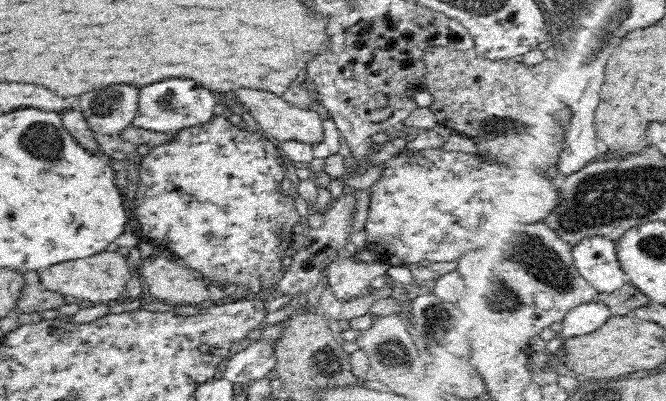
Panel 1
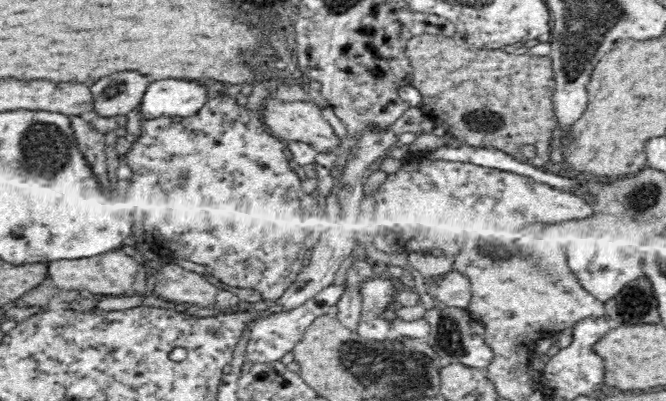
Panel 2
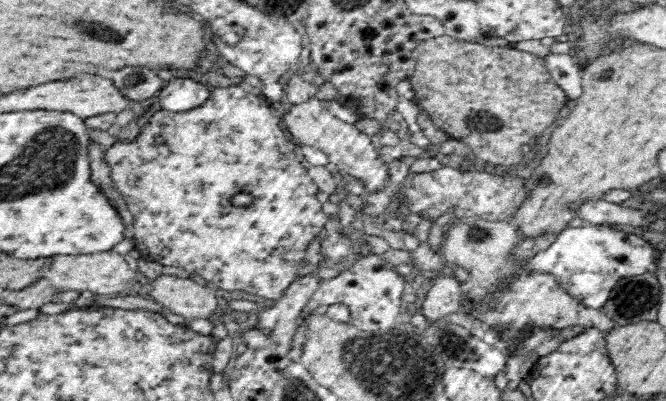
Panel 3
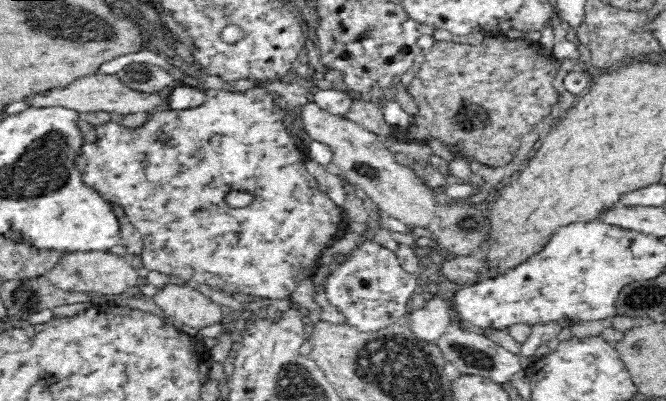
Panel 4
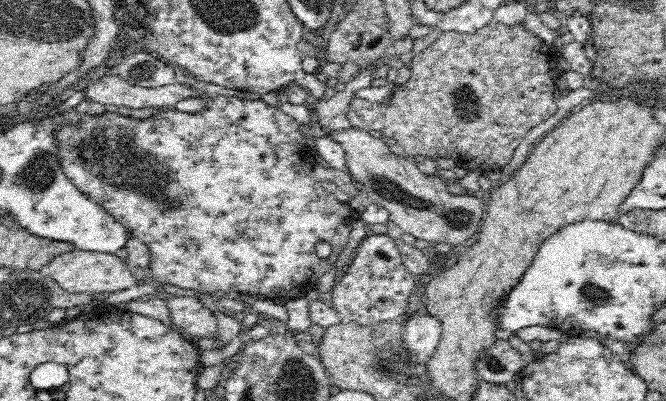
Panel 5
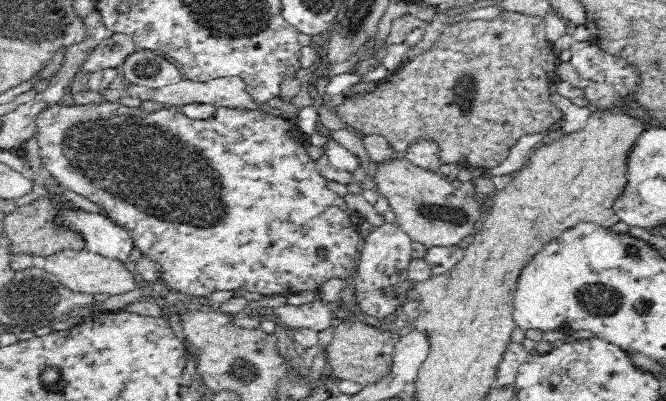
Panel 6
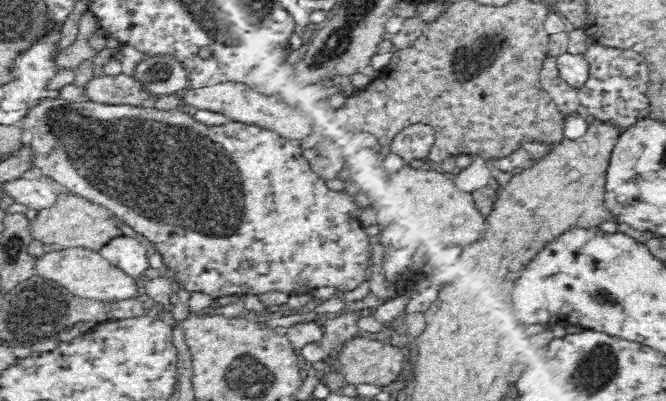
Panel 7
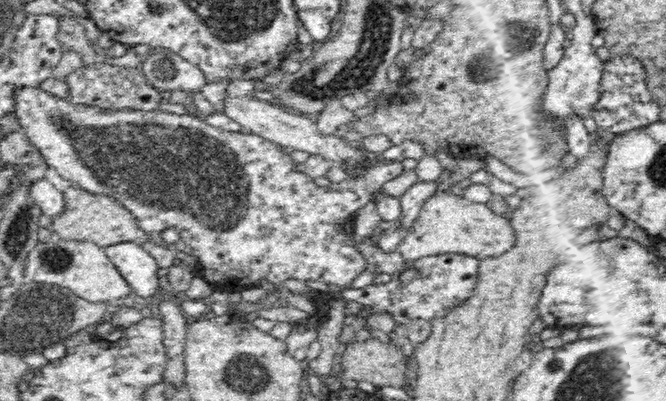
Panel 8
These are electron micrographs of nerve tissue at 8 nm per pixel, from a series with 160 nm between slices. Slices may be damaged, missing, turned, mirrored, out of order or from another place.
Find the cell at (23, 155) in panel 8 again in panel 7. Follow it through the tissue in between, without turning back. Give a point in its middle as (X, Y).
(7, 140)

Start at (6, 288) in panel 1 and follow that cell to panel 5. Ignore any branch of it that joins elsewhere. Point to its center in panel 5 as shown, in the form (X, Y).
(13, 246)

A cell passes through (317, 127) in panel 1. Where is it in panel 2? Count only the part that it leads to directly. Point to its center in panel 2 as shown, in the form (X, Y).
(292, 122)

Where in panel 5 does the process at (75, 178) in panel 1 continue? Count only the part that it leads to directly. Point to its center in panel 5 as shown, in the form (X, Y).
(34, 190)

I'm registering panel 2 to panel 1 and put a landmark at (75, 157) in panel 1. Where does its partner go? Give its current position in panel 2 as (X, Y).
(72, 151)

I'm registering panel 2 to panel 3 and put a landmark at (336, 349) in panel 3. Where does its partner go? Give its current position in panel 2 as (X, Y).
(342, 350)

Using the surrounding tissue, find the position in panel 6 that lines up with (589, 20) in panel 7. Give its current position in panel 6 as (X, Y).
(593, 25)

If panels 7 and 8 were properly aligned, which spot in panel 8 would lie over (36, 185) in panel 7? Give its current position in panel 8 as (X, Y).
(35, 186)

